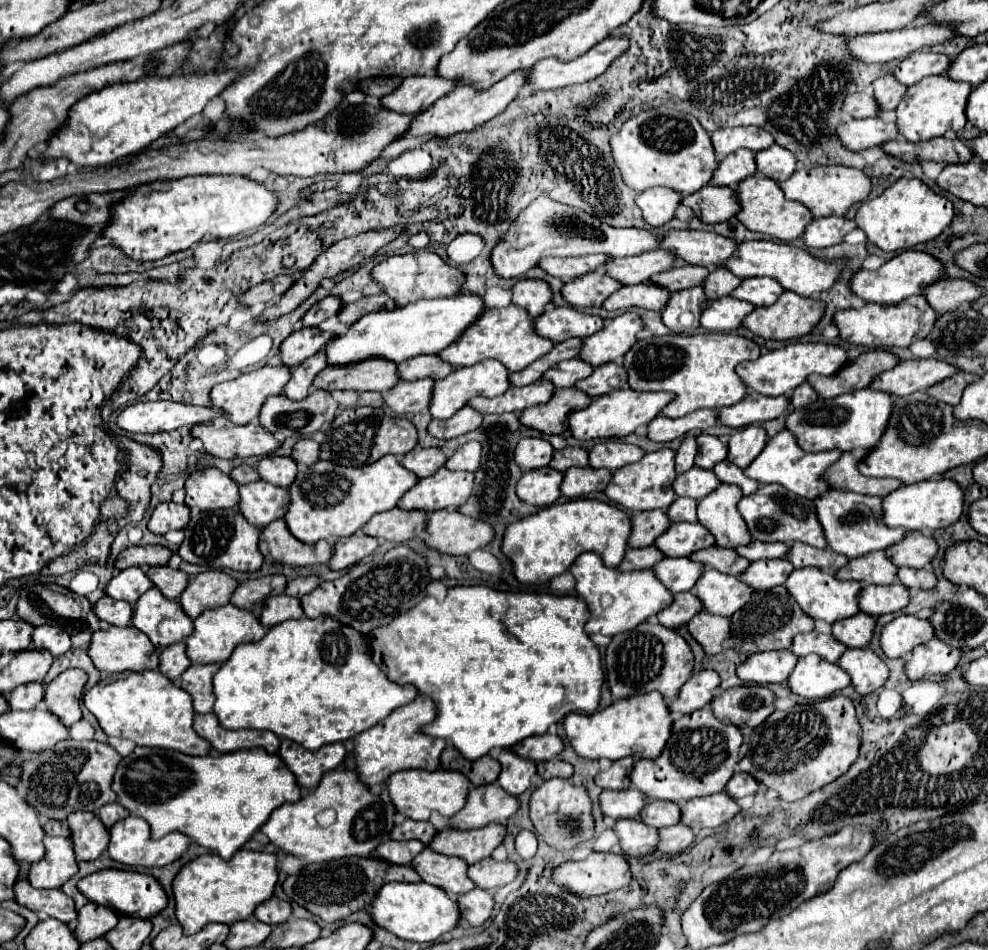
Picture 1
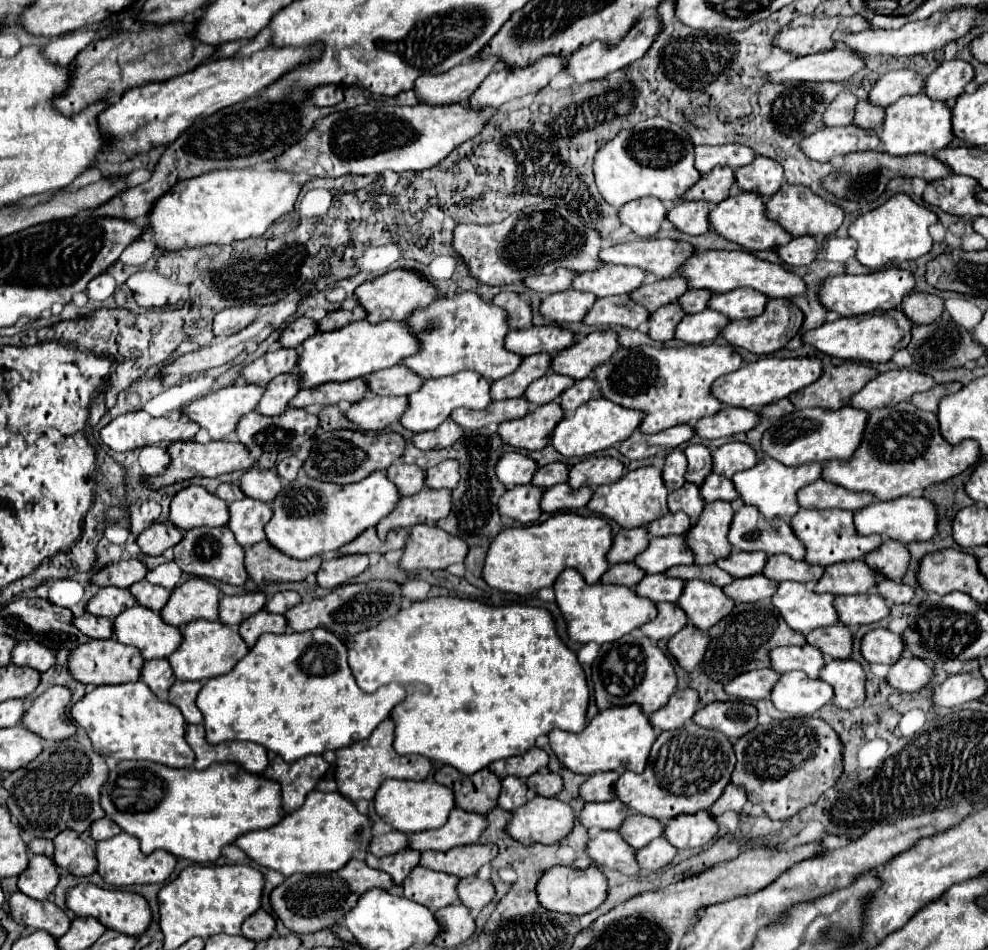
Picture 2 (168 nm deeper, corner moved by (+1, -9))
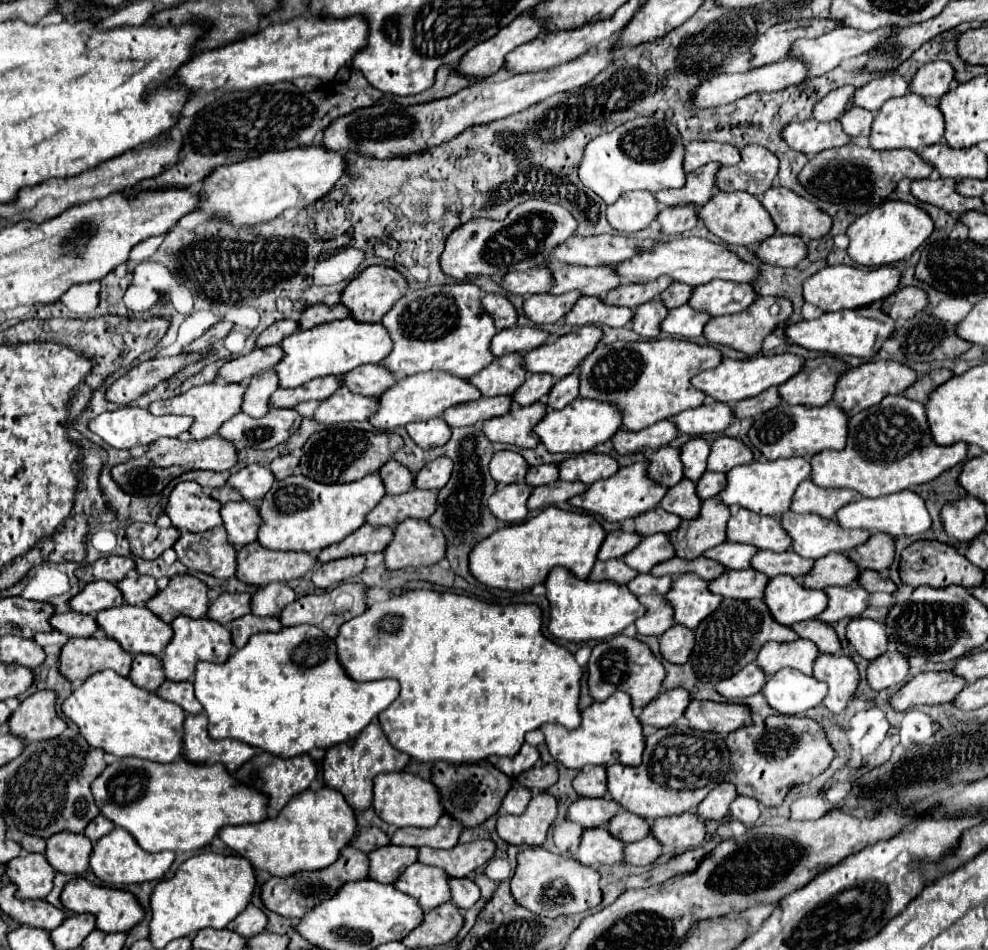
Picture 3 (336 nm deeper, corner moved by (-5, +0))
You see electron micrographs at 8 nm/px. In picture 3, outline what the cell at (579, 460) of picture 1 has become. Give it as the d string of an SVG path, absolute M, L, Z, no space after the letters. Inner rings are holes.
M541 464L541 466L533 466L527 470L525 482L529 486L543 486L543 484L551 484L559 478L559 470L555 464Z

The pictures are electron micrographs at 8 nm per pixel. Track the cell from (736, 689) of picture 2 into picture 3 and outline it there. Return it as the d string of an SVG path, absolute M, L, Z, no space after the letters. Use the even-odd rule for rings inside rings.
M747 664L745 668L741 668L737 674L733 674L731 678L721 680L715 690L727 700L727 702L737 702L741 698L753 696L757 692L761 692L765 682L765 674L763 670L757 670L755 664Z

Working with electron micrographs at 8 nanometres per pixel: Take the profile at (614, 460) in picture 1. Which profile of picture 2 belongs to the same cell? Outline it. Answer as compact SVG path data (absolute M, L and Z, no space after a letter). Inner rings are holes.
M587 457L575 463L569 471L571 487L599 487L605 483L615 483L623 475L623 463L613 457Z

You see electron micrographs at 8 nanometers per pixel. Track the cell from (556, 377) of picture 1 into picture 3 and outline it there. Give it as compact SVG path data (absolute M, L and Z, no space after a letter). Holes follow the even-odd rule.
M529 374L527 380L513 392L513 402L519 406L531 406L547 396L547 390L551 390L553 378L547 374Z

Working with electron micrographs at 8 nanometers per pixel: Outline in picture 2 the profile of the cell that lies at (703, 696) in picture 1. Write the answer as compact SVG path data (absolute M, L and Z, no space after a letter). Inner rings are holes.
M677 689L669 703L661 709L661 711L655 711L649 719L653 721L653 729L657 731L673 731L677 727L683 727L685 721L689 721L695 711L697 711L697 705L699 705L699 693L695 689Z

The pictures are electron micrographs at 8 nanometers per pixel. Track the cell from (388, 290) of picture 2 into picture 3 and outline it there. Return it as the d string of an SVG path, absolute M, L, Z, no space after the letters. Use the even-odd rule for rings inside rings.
M369 266L359 272L341 292L341 304L355 322L375 324L401 298L407 280L395 268Z

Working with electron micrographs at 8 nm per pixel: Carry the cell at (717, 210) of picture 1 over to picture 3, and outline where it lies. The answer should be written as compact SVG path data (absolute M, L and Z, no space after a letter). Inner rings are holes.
M677 206L663 208L657 214L657 222L661 224L663 234L683 234L697 226L697 206Z

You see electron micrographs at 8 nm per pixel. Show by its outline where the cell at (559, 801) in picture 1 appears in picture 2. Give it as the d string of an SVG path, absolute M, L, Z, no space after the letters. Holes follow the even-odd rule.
M535 795L517 811L507 825L507 833L529 845L533 841L543 845L559 843L575 827L575 815L571 805L563 803L557 797Z

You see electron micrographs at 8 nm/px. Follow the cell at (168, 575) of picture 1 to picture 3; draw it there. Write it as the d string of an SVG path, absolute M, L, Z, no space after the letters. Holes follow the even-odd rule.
M129 574L121 582L117 582L117 588L123 594L123 602L131 606L143 606L149 598L157 594L157 584L155 578L151 576L139 576L139 574Z

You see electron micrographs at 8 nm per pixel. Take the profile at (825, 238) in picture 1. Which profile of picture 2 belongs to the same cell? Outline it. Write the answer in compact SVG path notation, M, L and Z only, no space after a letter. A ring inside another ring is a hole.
M803 235L803 237L793 237L785 247L779 247L777 253L783 263L799 267L799 265L809 265L817 257L821 247L823 247L821 239L817 239L815 235Z

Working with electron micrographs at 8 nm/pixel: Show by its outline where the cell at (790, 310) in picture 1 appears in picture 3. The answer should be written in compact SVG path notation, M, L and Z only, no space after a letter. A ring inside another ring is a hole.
M765 296L765 298L757 298L747 310L737 312L737 314L729 314L729 316L717 316L711 318L705 328L703 328L703 336L707 338L709 344L713 346L731 346L739 352L743 352L745 356L757 356L761 352L761 342L767 334L771 334L775 330L775 326L783 320L787 320L793 312L793 306L789 300L785 298L773 298L773 296Z

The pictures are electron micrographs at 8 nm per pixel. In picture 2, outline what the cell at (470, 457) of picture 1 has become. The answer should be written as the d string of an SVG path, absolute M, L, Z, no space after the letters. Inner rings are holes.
M447 459L447 461L441 461L439 465L427 469L425 483L433 489L441 489L441 487L453 489L453 487L457 487L459 479L461 479L459 461L457 459Z

